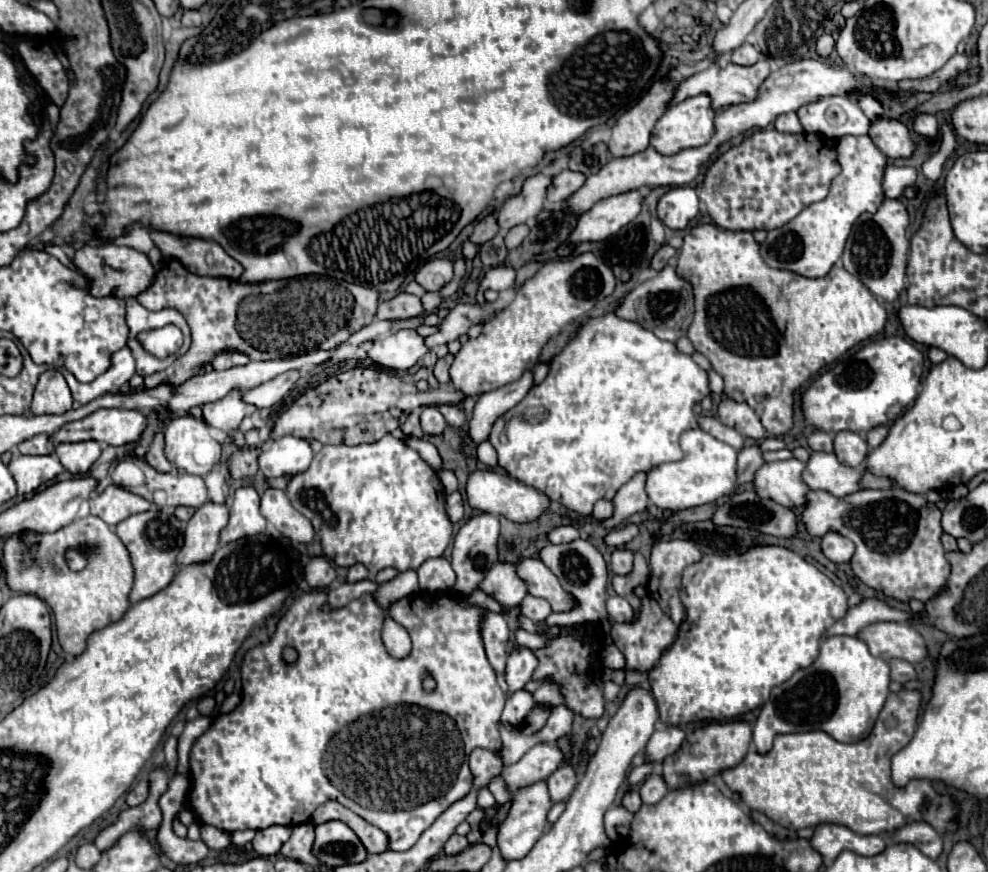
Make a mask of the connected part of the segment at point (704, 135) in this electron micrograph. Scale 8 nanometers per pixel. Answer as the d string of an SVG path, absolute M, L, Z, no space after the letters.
M698 95L698 97L688 97L686 101L670 107L658 119L658 123L650 135L650 145L660 155L676 155L682 149L706 145L712 135L714 135L714 111L710 107L710 99L706 95Z

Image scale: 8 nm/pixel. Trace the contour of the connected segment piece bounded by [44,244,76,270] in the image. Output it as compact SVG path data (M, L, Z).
M46 244L44 251L57 258L61 263L63 263L67 267L76 270L76 267L74 267L74 264L72 263L75 251L72 246L57 246L54 244Z

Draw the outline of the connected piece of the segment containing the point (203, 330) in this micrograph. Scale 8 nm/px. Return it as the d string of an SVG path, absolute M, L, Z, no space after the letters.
M170 259L162 265L162 269L156 273L154 283L142 291L136 299L142 307L150 311L158 311L164 307L174 307L178 313L184 315L190 331L192 331L192 345L184 357L178 357L166 371L154 373L144 379L144 389L154 389L162 383L180 387L184 385L196 371L202 369L204 363L208 363L214 355L222 351L240 351L246 353L250 359L260 359L260 353L244 343L244 339L236 333L234 321L236 321L236 307L238 303L252 295L252 293L262 293L266 291L264 285L252 285L252 283L242 283L236 279L224 279L224 277L196 277L192 275L178 259Z

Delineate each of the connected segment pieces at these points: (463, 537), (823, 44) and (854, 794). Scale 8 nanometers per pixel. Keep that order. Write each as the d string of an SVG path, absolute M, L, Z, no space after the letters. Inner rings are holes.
M480 513L472 517L470 521L466 521L464 527L460 527L456 541L454 541L454 551L452 551L452 569L456 573L456 583L452 587L452 593L468 595L478 587L484 573L496 563L498 533L500 533L500 519L490 513Z
M823 34L816 43L816 53L820 57L828 57L832 51L834 51L834 39L830 37L830 34Z
M898 691L890 693L886 699L884 709L880 711L872 733L858 741L858 743L840 743L834 741L824 731L808 731L808 733L790 733L774 737L774 745L768 753L748 751L748 755L732 769L724 769L720 775L728 789L740 797L740 803L746 805L750 811L764 813L770 821L786 827L786 829L802 829L802 827L816 827L820 823L834 823L844 825L860 835L876 835L876 833L892 833L894 829L910 823L910 821L926 821L940 833L956 829L952 817L956 815L954 803L938 795L932 787L930 795L930 781L910 781L906 787L894 787L890 781L890 757L904 749L912 737L918 723L918 709L920 709L920 693L918 691Z

